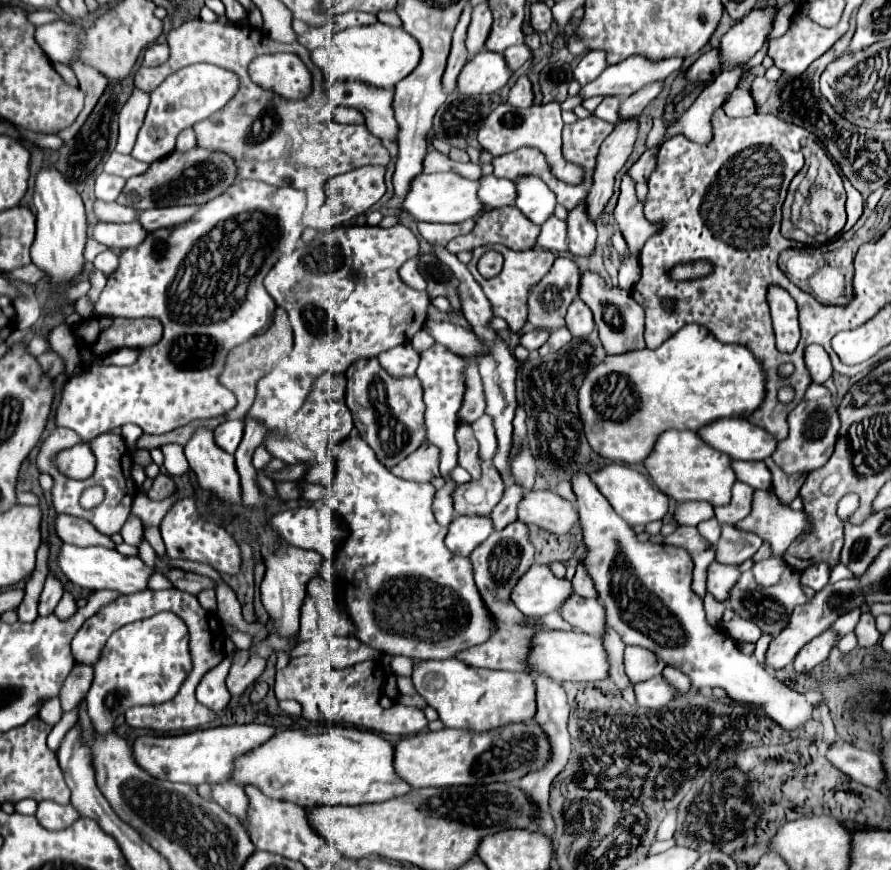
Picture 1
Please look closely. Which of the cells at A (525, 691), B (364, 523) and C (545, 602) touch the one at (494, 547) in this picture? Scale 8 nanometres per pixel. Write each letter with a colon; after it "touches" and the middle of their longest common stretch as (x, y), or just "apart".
A: touches (489, 668)
B: touches (485, 604)
C: touches (513, 587)

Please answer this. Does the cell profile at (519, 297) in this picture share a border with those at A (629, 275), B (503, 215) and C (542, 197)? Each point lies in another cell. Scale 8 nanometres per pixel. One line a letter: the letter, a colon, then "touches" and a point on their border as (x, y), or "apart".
A: apart
B: touches (505, 246)
C: apart

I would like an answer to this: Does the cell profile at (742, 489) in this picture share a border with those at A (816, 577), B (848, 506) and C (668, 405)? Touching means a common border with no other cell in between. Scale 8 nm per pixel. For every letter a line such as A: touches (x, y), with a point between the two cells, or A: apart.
A: apart
B: apart
C: apart

